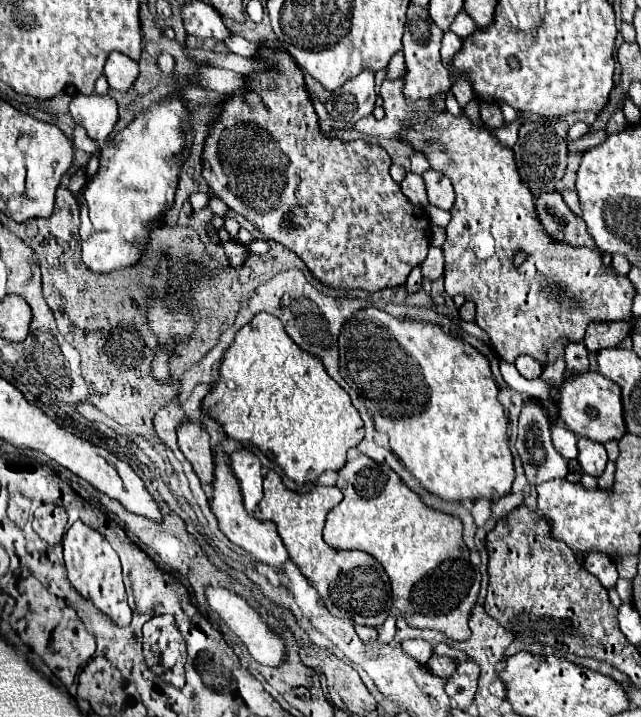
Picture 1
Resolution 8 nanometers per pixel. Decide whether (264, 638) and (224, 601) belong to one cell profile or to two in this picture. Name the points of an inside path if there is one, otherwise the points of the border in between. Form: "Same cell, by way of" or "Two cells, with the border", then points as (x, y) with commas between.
Same cell, by way of (245, 618)

